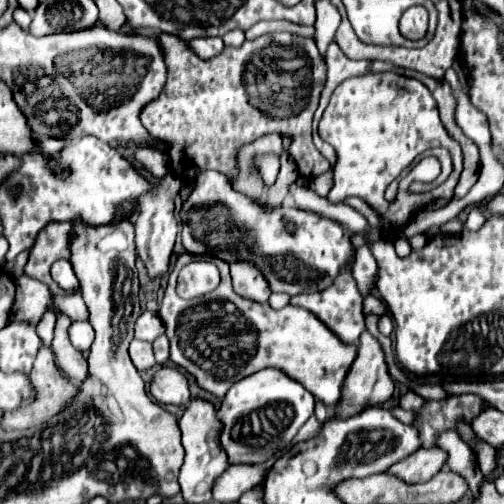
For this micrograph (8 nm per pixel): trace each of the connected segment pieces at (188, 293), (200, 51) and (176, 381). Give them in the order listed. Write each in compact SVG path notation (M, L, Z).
M194 260L179 273L177 294L185 300L210 294L220 284L220 272L210 260Z
M194 38L188 42L188 48L192 48L192 52L202 60L210 60L216 54L220 54L220 50L224 48L224 42L222 38Z
M162 366L150 384L150 392L160 404L186 404L190 400L190 390L188 390L188 380L186 376L172 368L172 366Z

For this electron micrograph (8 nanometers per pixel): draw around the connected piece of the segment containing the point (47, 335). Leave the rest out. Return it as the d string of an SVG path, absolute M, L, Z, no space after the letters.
M44 312L44 316L40 318L40 322L38 322L38 334L40 334L40 338L42 338L42 344L44 346L50 346L50 342L52 342L52 332L54 332L54 322L56 322L56 316L52 314L52 312Z

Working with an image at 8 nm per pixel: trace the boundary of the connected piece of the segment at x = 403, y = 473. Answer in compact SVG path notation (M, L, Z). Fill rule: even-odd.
M440 448L436 450L416 450L408 458L392 464L386 474L404 480L406 484L428 482L446 462L448 454Z

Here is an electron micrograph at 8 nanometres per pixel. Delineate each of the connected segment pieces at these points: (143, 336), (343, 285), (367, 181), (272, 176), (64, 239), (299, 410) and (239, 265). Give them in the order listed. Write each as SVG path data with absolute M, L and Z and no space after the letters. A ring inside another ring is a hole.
M144 312L138 320L136 320L136 338L138 340L148 340L154 342L160 334L164 334L164 324L160 322L158 314L152 312Z
M350 270L340 274L336 278L334 286L328 290L322 290L318 294L302 294L302 296L292 296L290 300L292 306L302 306L310 310L320 322L328 326L344 344L358 344L358 338L364 330L364 312L362 312L362 296L356 296L356 280L352 278Z
M396 72L384 74L364 74L358 78L344 80L332 94L328 108L320 120L320 136L328 144L334 146L338 154L338 162L334 170L334 186L328 194L330 202L338 202L340 198L360 196L366 200L382 218L384 218L384 234L396 240L402 234L402 228L408 224L410 216L416 208L426 206L436 198L452 198L454 186L462 172L462 150L460 144L450 138L444 124L440 122L436 100L430 90L408 76ZM428 148L448 148L452 154L454 170L448 180L434 188L432 192L416 196L416 208L398 208L398 202L388 202L384 198L386 186L424 150Z
M264 154L264 156L256 158L256 164L260 166L262 176L266 178L266 186L272 186L280 172L280 160L274 154Z
M48 222L38 236L36 246L32 248L30 260L24 268L26 276L36 278L48 284L52 296L68 296L78 294L78 290L62 290L50 276L50 266L60 258L70 258L70 238L72 238L72 222Z
M264 368L252 376L238 380L224 396L224 400L218 408L218 418L222 420L220 444L226 450L230 464L264 464L278 450L286 448L294 440L294 436L302 428L302 424L312 414L314 414L314 396L308 390L304 390L304 386L300 386L300 382L288 378L278 368Z
M232 262L230 274L234 282L234 290L238 294L244 294L246 298L252 298L256 302L266 302L270 298L270 286L264 274L258 270L252 262Z

